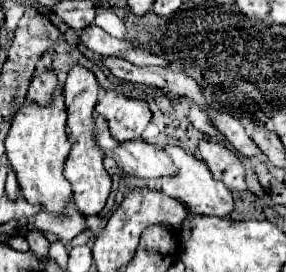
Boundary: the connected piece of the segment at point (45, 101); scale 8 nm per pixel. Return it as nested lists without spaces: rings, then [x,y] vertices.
[[[45,70],[43,74],[37,74],[31,80],[31,88],[27,92],[27,98],[39,106],[49,106],[57,88],[59,88],[57,74],[53,70]]]

